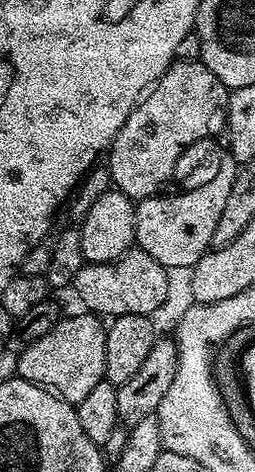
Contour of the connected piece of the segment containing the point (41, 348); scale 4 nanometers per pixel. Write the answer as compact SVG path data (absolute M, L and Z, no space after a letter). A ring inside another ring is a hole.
M80 312L74 318L62 317L61 321L47 332L47 336L39 336L39 340L28 343L25 351L17 354L16 377L33 382L37 386L44 386L52 390L64 402L79 403L91 393L91 388L99 384L105 377L105 361L107 360L107 344L105 343L105 326L96 314Z

